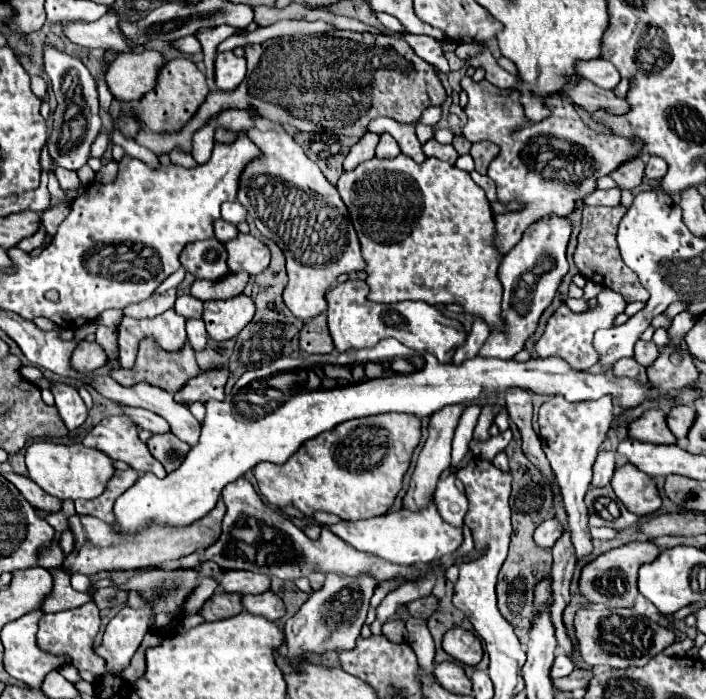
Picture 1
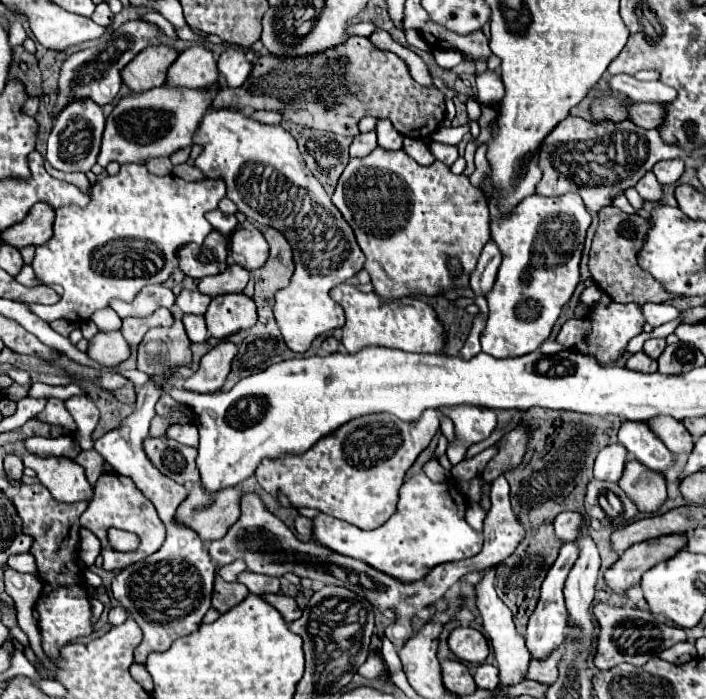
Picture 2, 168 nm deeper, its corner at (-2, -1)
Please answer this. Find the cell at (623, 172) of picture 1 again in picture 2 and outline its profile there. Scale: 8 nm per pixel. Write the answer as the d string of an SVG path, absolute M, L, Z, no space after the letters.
M648 171L636 185L636 191L640 193L642 199L646 201L652 201L652 203L658 203L662 199L662 185L658 183L658 179L654 177L652 171Z

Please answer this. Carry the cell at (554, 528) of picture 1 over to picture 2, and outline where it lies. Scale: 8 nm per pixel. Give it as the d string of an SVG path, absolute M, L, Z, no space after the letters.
M564 511L554 519L554 529L556 535L562 541L576 541L578 537L578 527L582 527L584 515L578 511Z

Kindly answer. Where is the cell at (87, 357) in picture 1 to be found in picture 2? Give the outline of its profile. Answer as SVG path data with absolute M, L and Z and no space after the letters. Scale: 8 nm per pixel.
M100 331L90 341L88 355L106 367L116 367L130 357L130 345L126 345L126 339L120 331Z

